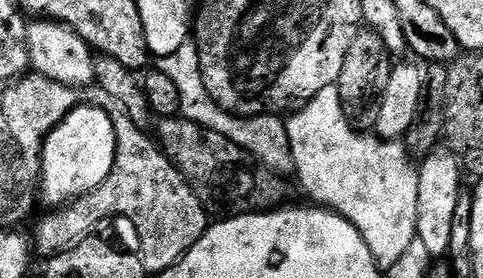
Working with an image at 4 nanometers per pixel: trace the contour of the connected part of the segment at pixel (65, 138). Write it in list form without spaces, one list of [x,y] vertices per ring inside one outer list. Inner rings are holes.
[[[82,105],[70,111],[69,116],[45,138],[45,148],[41,151],[41,186],[40,194],[50,203],[50,208],[57,209],[68,205],[80,195],[91,193],[107,181],[113,171],[117,156],[117,130],[113,118],[103,109]]]

